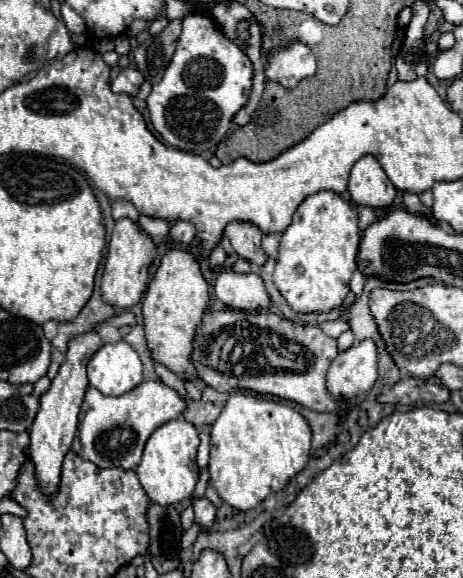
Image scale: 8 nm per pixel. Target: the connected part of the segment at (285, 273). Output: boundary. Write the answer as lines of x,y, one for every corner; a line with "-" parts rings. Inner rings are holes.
319,191
309,195
295,211
293,223
281,235
273,281
289,307
297,313
329,313
343,305
349,279
357,269
359,251
357,213
341,195

